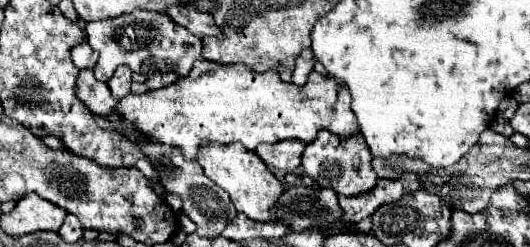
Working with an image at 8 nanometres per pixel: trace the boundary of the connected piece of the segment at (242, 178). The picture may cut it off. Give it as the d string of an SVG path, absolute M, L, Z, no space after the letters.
M201 143L197 151L197 161L201 163L205 175L225 189L239 213L245 213L253 221L275 221L269 213L271 205L275 205L277 197L283 193L277 177L267 169L267 165L249 149L243 149L239 143L223 145L223 143Z

